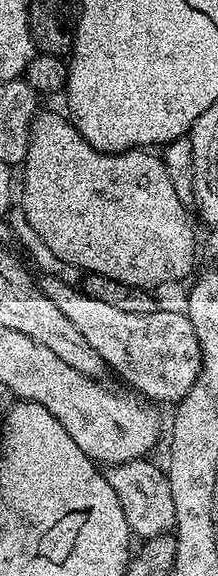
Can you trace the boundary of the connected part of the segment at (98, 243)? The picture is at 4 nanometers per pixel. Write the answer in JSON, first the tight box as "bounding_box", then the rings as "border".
{"bounding_box":[21,110,195,289],"border":[[[40,110],[31,123],[31,136],[29,137],[29,149],[21,164],[23,170],[23,200],[21,206],[28,218],[29,225],[33,227],[37,236],[45,246],[58,257],[68,268],[80,267],[83,273],[92,275],[104,275],[107,279],[112,279],[122,283],[128,289],[156,289],[163,287],[166,283],[175,283],[178,279],[183,279],[191,271],[191,266],[195,263],[195,231],[191,228],[191,219],[187,216],[187,211],[183,208],[180,192],[169,181],[167,167],[164,166],[162,158],[158,154],[147,149],[136,149],[124,151],[122,153],[104,153],[94,151],[85,140],[79,136],[79,130],[75,128],[70,118],[64,117],[58,111]]]}

